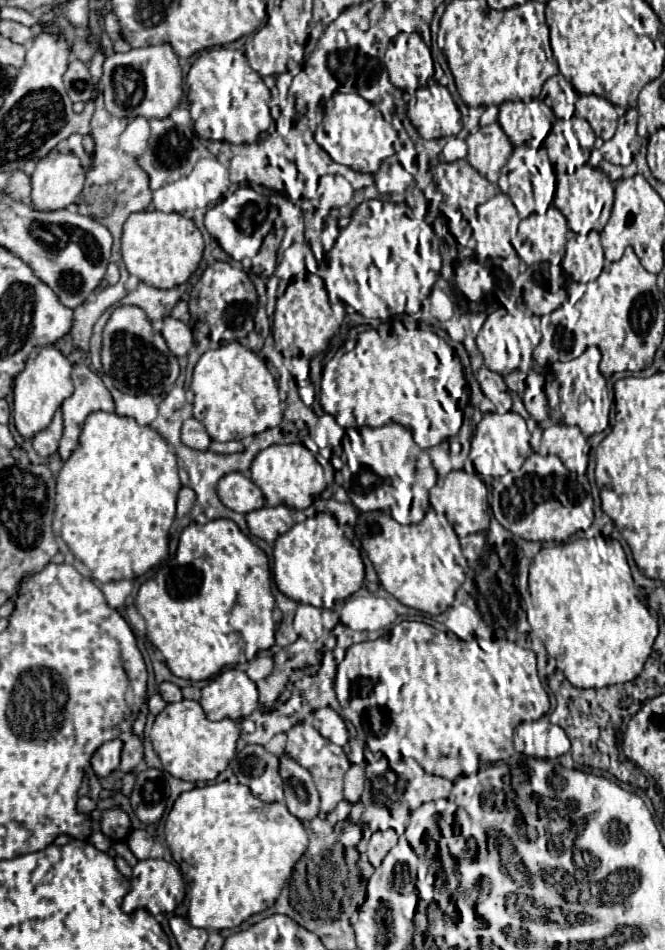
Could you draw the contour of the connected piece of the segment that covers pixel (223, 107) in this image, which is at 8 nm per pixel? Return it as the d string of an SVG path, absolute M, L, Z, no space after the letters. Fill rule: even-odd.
M211 48L201 52L193 62L186 78L187 100L195 130L201 138L229 142L229 144L253 144L261 132L271 124L269 98L271 92L263 84L261 76L251 70L241 50Z

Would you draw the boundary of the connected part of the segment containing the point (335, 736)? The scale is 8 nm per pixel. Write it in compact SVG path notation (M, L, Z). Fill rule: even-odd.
M329 706L313 712L313 726L319 730L323 738L331 740L337 746L345 746L349 740L349 732L343 718Z

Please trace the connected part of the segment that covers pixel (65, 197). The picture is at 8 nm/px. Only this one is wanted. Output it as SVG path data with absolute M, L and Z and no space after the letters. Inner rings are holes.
M51 150L37 162L31 176L31 200L37 210L61 210L77 202L85 184L85 170L73 150Z

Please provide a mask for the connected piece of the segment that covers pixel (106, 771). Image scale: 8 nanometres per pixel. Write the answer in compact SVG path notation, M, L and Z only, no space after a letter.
M119 738L109 740L107 744L97 748L95 756L91 758L91 766L93 766L95 774L97 774L97 778L105 778L105 776L109 776L111 772L115 772L119 768L121 748L123 748L123 742Z

